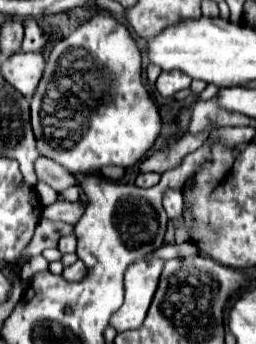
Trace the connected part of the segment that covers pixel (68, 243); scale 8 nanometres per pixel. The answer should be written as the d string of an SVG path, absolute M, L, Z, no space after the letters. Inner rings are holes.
M74 233L59 239L59 251L61 253L75 253L77 251L77 238Z

